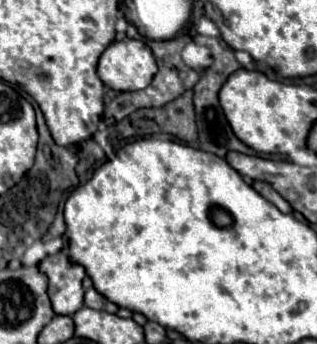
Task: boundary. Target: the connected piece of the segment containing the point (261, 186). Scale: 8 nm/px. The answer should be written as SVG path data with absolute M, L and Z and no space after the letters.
M254 181L252 183L252 187L262 195L262 197L266 197L270 203L274 203L282 213L294 213L294 209L292 209L292 205L270 185L270 183L266 183L266 181Z

